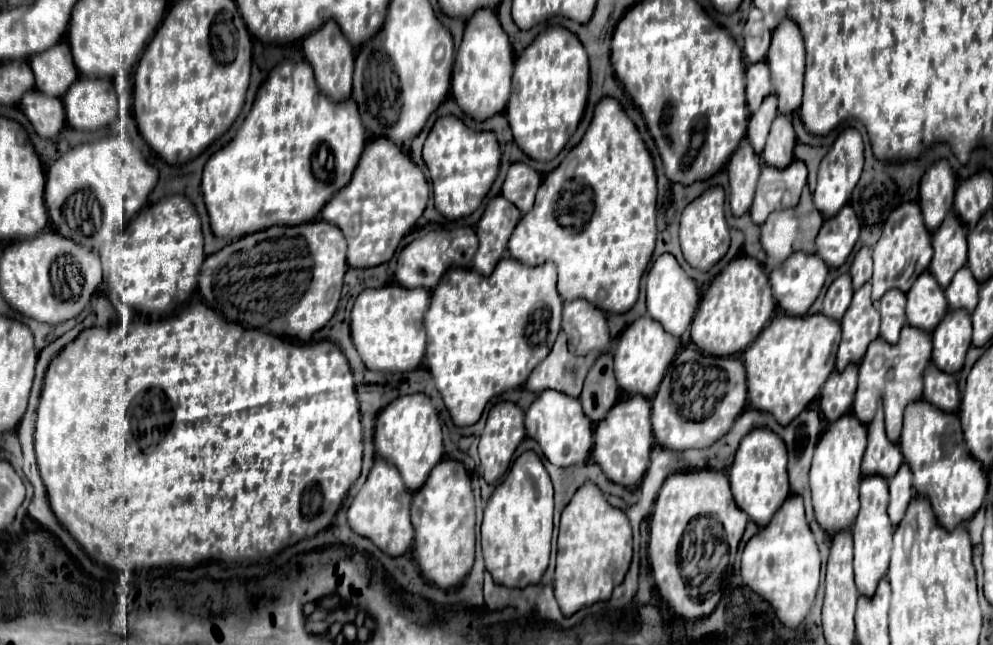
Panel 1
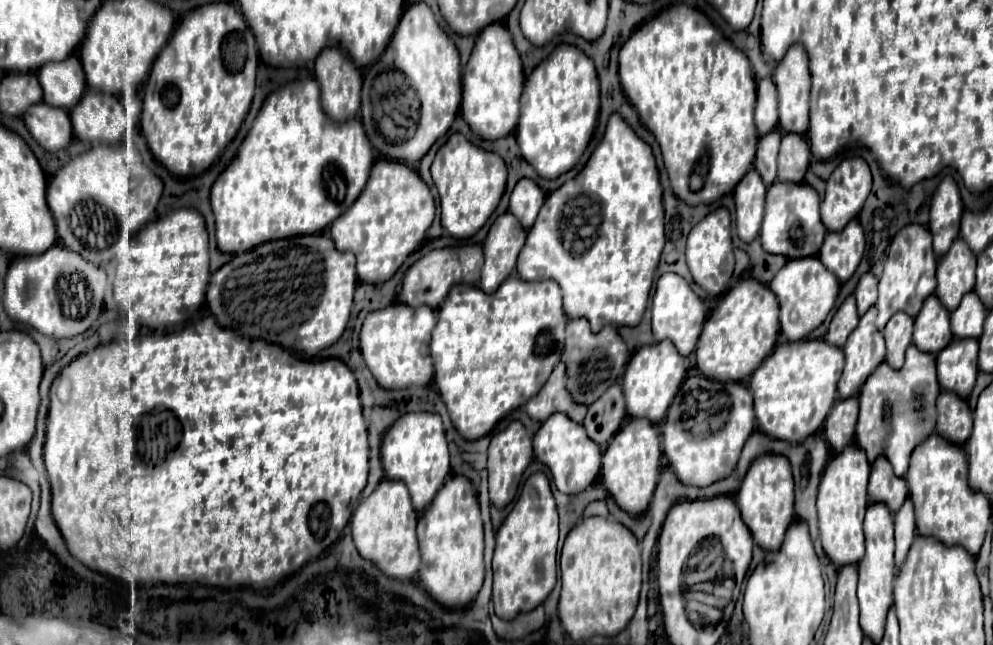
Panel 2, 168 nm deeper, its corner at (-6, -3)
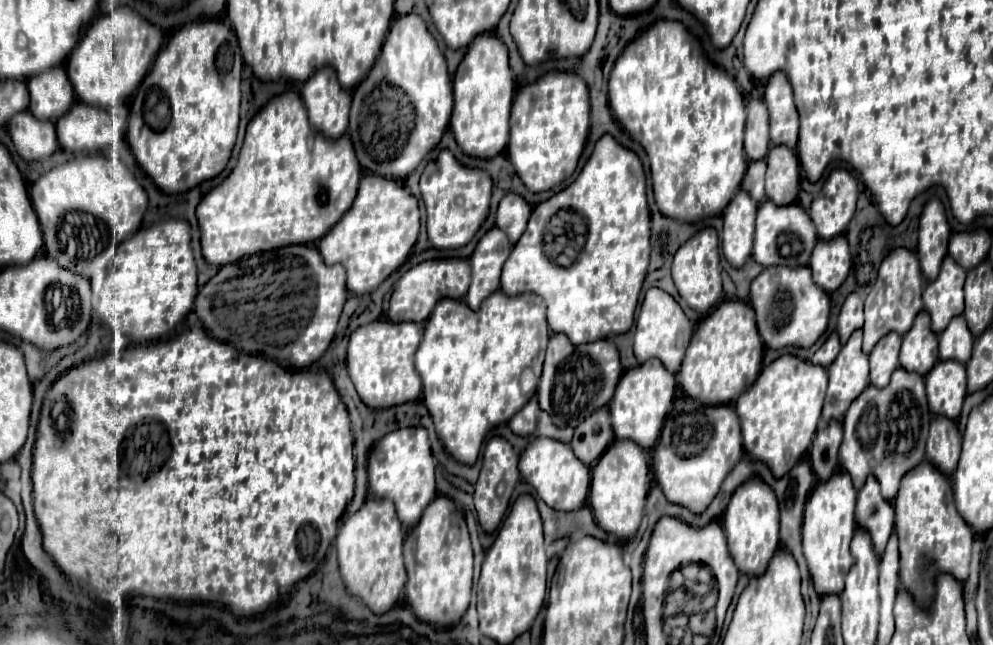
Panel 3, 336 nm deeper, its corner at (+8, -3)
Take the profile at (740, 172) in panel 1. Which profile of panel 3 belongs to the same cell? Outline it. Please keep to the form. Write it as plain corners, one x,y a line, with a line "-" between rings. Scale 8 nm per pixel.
740,190
724,210
722,252
734,268
742,268
752,256
756,208
756,202
744,190

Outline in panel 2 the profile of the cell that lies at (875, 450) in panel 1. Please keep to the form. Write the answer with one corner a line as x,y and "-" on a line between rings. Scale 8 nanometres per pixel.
880,454
872,464
870,482
868,482
868,500
884,502
892,512
896,512
906,496
908,496
906,480
902,476
896,476
888,458

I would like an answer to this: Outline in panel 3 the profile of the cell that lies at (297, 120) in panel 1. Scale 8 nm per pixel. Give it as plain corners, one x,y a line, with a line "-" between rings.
284,92
272,98
248,124
238,166
218,188
208,192
196,208
206,262
226,266
250,254
320,240
352,206
360,178
362,168
348,136
330,140
318,132
312,134
306,108
296,92

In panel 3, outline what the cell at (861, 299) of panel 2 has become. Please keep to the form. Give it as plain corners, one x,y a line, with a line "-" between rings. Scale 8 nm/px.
850,294
840,310
838,316
838,326
836,332
840,336
840,342
846,344
846,338
850,338
850,334
858,328
862,328
864,324
864,314
862,314
862,298
858,294

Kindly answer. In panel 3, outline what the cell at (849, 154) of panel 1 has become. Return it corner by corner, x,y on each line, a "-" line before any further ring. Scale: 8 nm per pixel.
834,170
820,196
812,202
810,218
822,240
830,240
846,232
846,226
856,210
858,182
846,170

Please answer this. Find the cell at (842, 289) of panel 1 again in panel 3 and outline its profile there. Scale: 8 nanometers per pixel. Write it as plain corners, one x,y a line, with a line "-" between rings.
830,334
830,338
824,342
824,346
814,354
812,358
812,364
818,364
822,368
828,368
830,362
834,362
834,358
838,356
838,350
840,350
840,340
838,340
838,334

